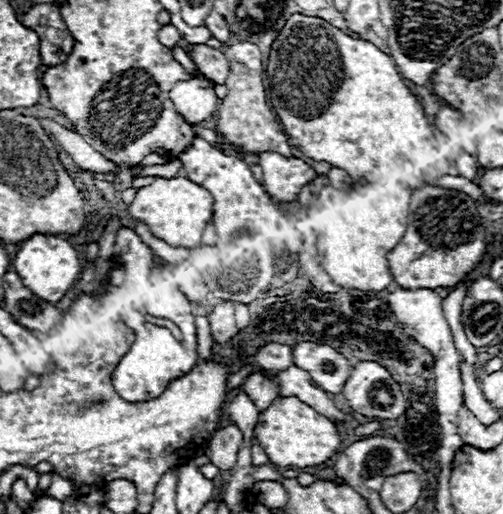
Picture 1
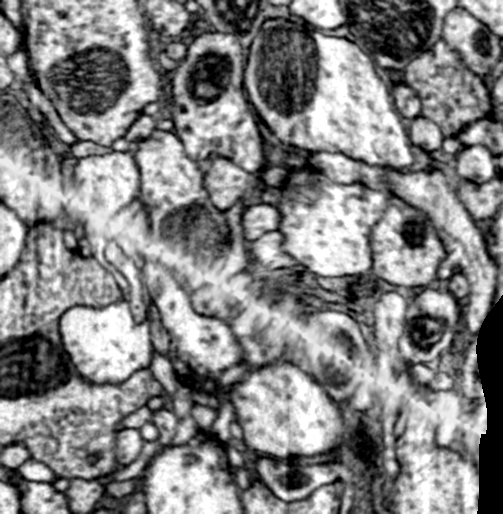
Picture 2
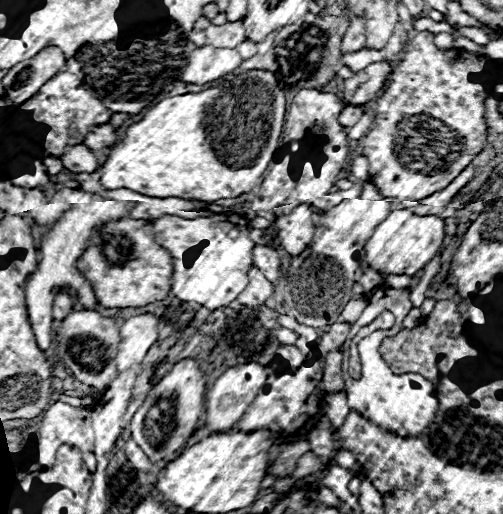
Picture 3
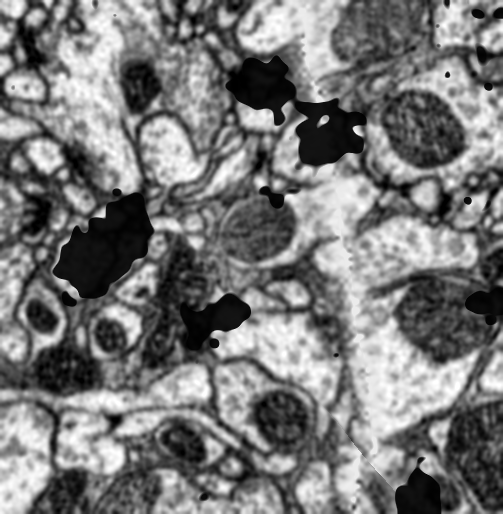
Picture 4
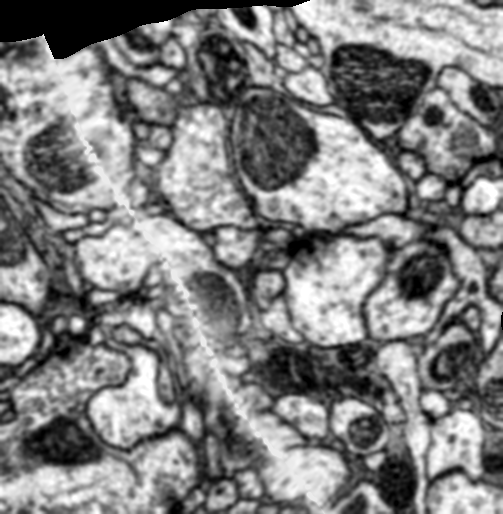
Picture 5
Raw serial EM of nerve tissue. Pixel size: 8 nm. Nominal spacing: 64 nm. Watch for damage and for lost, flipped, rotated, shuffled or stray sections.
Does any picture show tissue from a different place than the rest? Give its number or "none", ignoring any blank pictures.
none

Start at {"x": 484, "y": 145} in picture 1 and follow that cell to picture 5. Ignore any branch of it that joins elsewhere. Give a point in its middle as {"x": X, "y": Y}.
{"x": 482, "y": 198}

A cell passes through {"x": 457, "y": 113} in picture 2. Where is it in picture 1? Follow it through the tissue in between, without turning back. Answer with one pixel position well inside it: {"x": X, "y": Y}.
{"x": 480, "y": 82}

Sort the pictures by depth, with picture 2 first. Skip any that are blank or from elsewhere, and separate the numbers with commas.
2, 3, 5, 4, 1

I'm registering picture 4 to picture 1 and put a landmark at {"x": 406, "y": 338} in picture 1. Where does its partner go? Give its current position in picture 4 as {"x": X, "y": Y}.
{"x": 164, "y": 367}

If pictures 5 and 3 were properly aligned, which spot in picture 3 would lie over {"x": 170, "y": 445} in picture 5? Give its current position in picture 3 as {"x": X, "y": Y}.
{"x": 361, "y": 414}

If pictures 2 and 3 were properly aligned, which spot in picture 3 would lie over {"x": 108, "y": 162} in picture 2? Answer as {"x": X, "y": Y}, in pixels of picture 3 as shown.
{"x": 415, "y": 223}

